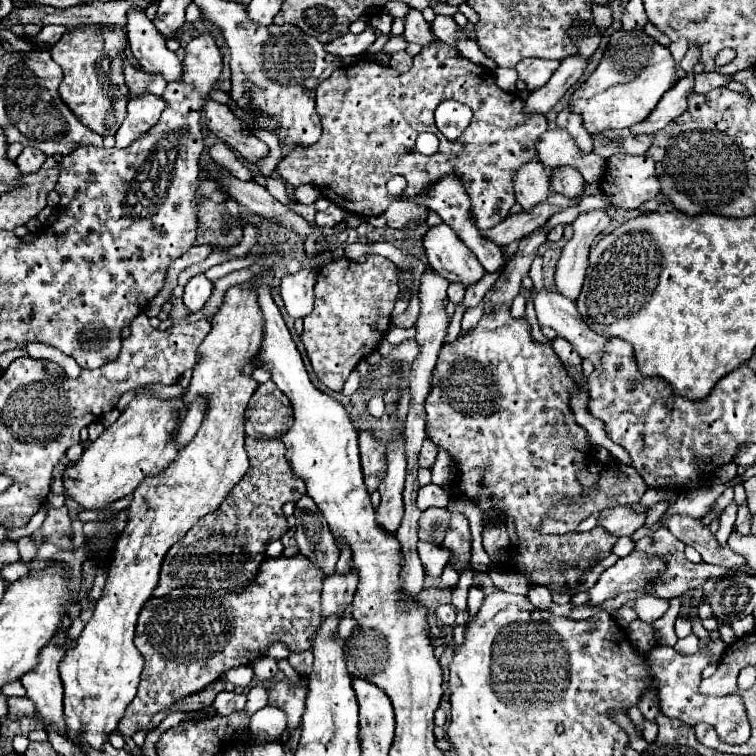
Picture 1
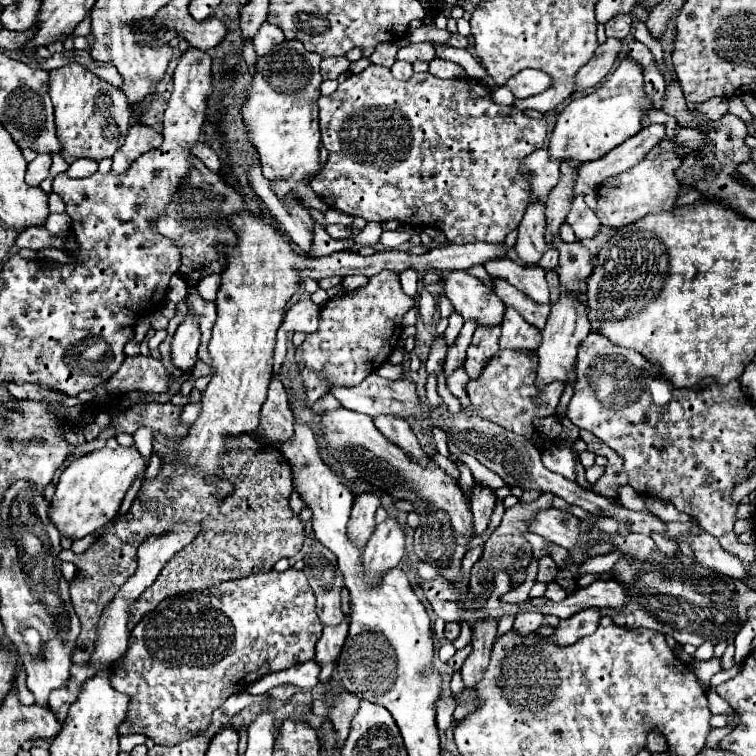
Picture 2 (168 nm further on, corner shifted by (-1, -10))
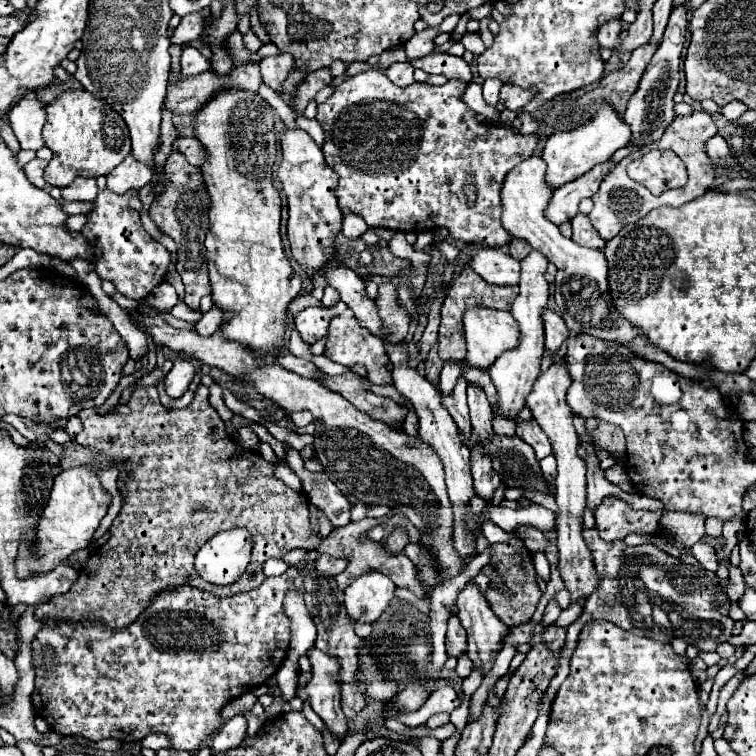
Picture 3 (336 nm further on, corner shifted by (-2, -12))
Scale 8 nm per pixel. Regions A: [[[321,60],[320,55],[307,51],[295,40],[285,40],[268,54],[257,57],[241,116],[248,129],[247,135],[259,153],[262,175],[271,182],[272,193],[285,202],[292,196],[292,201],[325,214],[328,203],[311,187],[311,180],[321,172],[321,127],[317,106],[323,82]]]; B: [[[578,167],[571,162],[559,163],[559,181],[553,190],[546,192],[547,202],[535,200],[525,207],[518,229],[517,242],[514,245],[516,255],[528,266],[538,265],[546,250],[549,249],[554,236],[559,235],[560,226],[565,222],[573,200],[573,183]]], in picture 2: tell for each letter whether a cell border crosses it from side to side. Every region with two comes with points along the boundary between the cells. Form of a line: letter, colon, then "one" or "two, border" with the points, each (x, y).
A: one
B: two, border (545, 203), (544, 218), (546, 223), (544, 238), (549, 246)

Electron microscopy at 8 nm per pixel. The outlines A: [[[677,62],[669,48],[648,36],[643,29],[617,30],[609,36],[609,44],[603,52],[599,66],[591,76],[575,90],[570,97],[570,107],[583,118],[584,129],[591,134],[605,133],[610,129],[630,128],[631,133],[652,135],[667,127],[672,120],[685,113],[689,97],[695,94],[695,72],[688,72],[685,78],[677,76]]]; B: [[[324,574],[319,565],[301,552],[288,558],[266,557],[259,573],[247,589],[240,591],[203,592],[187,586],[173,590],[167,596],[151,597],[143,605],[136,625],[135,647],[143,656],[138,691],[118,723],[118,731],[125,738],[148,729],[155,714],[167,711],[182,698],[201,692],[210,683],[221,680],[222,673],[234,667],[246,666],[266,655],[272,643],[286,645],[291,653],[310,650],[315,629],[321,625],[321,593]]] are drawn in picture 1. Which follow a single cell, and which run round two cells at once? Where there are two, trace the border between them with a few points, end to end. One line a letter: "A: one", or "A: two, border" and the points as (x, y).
A: two, border (678, 79), (641, 121), (629, 127)
B: one

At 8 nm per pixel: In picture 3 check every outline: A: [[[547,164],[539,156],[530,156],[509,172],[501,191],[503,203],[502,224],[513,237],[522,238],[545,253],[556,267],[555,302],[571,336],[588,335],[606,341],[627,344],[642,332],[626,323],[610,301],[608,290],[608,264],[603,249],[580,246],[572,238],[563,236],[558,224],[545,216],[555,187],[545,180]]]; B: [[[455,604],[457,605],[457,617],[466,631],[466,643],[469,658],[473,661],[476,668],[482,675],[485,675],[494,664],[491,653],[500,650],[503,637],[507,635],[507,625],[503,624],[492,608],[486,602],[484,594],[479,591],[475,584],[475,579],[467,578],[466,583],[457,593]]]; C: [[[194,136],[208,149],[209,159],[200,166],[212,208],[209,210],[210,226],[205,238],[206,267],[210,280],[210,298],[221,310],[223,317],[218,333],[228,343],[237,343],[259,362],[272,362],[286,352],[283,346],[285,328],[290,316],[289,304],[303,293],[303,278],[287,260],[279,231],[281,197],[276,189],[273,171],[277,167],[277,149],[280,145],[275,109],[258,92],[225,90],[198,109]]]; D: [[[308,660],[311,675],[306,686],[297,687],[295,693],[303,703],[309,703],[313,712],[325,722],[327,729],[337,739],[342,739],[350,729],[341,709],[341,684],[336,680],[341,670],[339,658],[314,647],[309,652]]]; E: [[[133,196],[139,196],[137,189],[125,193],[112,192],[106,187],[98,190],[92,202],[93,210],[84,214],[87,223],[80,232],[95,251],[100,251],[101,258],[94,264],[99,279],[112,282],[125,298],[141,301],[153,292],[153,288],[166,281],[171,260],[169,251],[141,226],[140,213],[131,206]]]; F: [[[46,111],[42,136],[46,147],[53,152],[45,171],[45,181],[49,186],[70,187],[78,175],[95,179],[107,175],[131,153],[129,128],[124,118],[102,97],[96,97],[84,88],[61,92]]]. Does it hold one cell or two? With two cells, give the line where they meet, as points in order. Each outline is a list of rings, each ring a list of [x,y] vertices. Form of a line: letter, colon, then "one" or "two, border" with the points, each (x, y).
A: one
B: one
C: one
D: one
E: one
F: one

